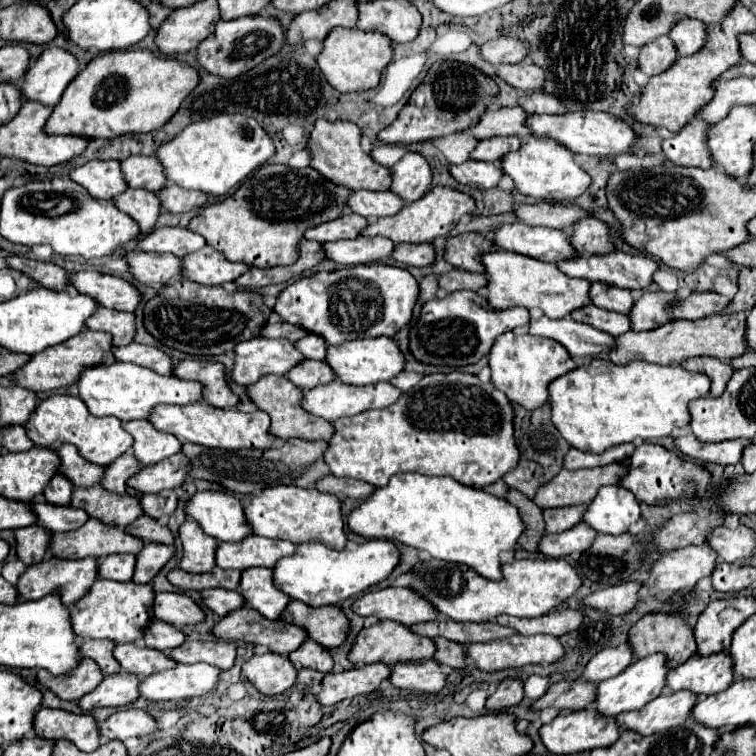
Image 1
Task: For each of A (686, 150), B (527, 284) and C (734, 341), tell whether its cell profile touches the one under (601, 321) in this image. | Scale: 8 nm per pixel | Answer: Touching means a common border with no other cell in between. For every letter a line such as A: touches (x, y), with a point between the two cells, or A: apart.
A: apart
B: touches (580, 308)
C: touches (624, 333)

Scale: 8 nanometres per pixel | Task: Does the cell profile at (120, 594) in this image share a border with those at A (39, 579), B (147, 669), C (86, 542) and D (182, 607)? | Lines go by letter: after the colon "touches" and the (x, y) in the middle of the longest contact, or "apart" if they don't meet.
A: touches (85, 594)
B: touches (129, 642)
C: apart
D: touches (152, 605)

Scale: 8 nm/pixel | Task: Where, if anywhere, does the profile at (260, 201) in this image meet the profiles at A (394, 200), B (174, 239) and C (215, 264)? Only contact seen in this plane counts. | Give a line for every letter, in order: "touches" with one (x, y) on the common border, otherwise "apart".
A: touches (348, 201)
B: touches (198, 234)
C: touches (228, 258)

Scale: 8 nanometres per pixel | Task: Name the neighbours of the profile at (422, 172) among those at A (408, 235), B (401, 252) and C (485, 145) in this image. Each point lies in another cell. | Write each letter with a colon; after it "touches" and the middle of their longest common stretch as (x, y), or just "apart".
A: touches (420, 197)
B: apart
C: apart

